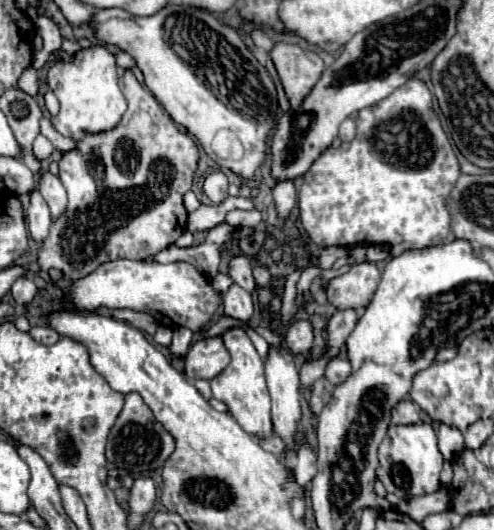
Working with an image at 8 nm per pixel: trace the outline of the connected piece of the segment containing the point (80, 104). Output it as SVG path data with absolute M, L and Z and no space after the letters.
M93 46L89 50L77 52L75 62L71 64L67 62L53 64L47 82L61 102L59 114L51 118L53 128L59 134L75 140L85 138L85 134L99 134L105 130L113 130L113 126L121 122L127 110L127 100L121 94L117 80L119 78L117 78L115 56L103 46Z

